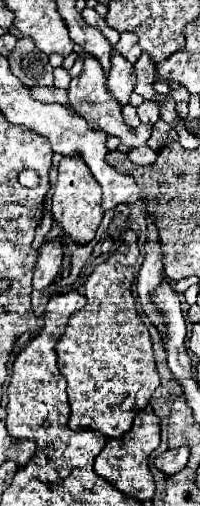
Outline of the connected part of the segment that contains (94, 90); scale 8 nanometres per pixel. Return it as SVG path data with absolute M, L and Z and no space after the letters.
M87 57L85 63L83 63L83 71L79 77L71 79L71 85L69 85L69 105L73 107L73 111L77 115L81 115L93 129L101 129L105 131L107 135L115 135L121 139L123 145L127 145L129 149L135 149L135 147L143 147L151 135L152 125L141 123L137 128L131 128L129 125L125 125L123 117L121 117L121 105L115 101L115 97L107 91L107 79L105 79L105 73L103 73L103 67L99 65L97 59L93 57Z

